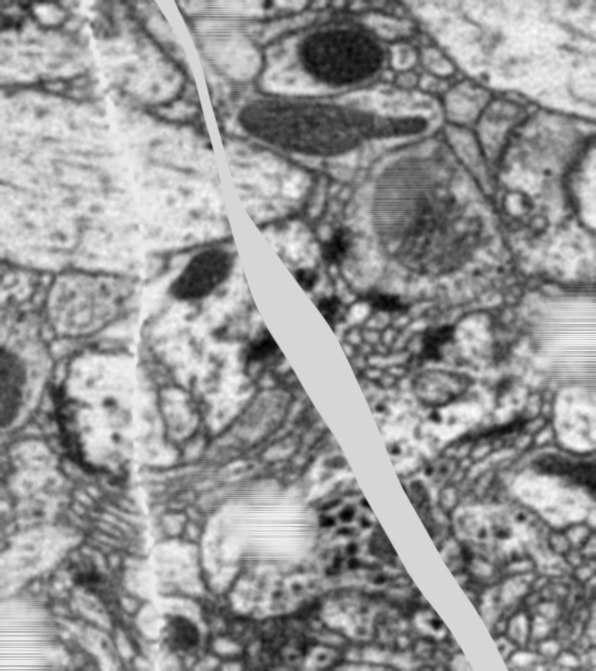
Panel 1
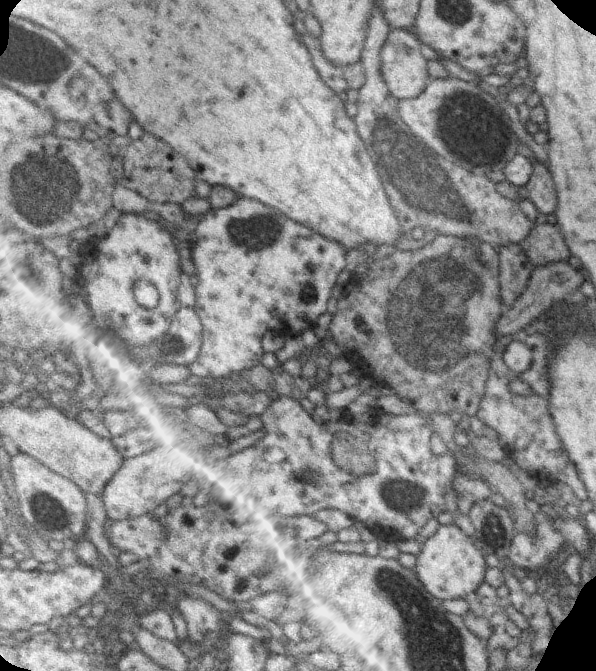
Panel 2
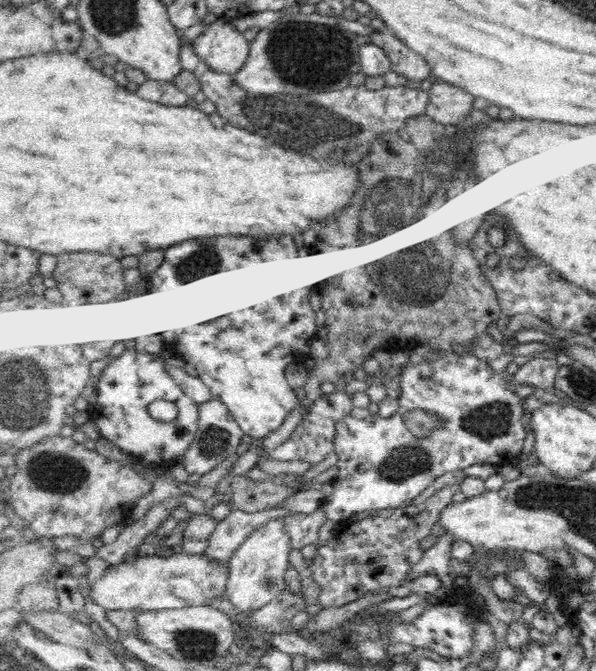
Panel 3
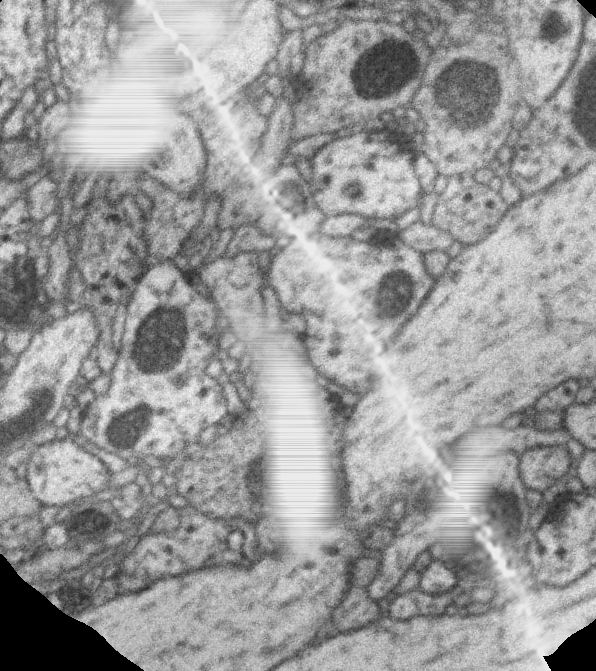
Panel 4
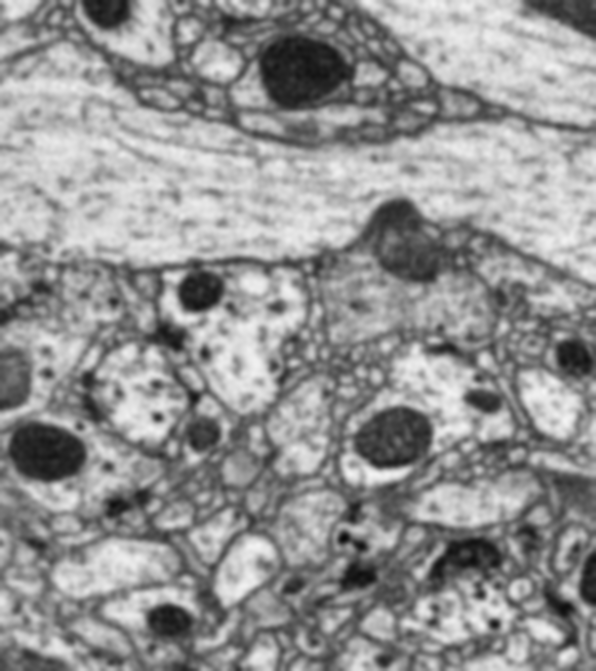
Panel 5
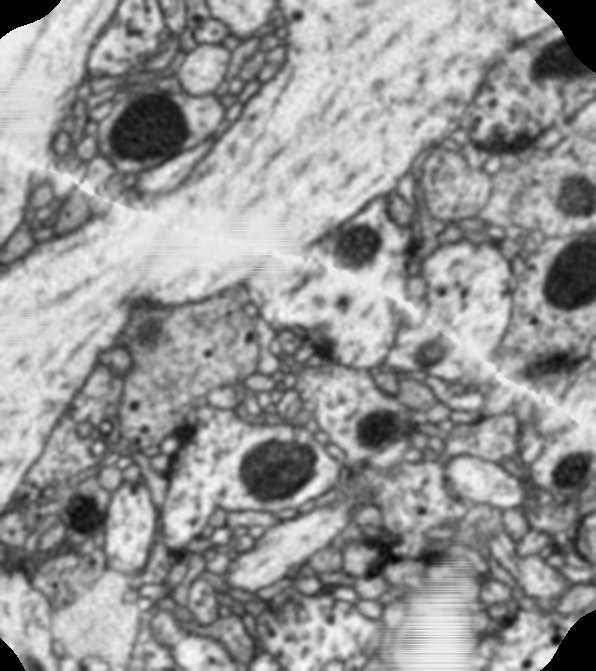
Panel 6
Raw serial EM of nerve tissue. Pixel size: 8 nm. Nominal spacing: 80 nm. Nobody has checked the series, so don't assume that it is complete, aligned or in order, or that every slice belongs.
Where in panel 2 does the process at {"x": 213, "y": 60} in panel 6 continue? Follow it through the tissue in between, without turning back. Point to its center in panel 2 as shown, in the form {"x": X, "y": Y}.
{"x": 405, "y": 69}

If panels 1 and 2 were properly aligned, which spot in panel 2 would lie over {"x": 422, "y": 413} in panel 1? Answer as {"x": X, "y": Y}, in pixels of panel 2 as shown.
{"x": 327, "y": 468}

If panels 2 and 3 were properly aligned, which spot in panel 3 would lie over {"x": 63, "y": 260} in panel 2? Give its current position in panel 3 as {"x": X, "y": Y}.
{"x": 78, "y": 439}

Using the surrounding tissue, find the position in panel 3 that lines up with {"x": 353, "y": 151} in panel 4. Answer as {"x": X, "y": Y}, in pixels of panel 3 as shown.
{"x": 135, "y": 436}

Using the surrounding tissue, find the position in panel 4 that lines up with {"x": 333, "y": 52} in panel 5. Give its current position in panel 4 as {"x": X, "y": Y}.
{"x": 486, "y": 561}

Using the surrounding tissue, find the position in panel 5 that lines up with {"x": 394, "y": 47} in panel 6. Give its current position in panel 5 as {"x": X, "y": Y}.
{"x": 49, "y": 158}

